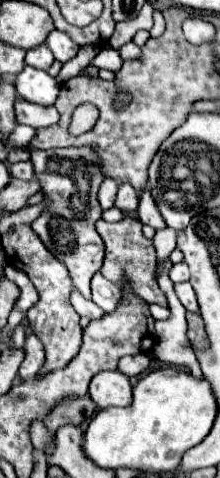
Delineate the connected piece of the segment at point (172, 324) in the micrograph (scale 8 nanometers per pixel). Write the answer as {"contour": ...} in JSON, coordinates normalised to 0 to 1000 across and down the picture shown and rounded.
{"contour":[[[773,542],[727,546],[727,579],[718,579],[718,596],[736,600],[736,609],[764,621],[764,642],[773,642],[773,663],[755,672],[709,672],[700,688],[718,701],[718,713],[700,722],[709,747],[727,757],[755,764],[845,766],[864,768],[873,785],[891,785],[891,793],[918,789],[918,772],[909,759],[882,743],[873,722],[855,718],[855,676],[845,669],[845,646],[818,638],[800,613],[791,613],[791,592],[764,579],[764,559],[782,554]]]}

